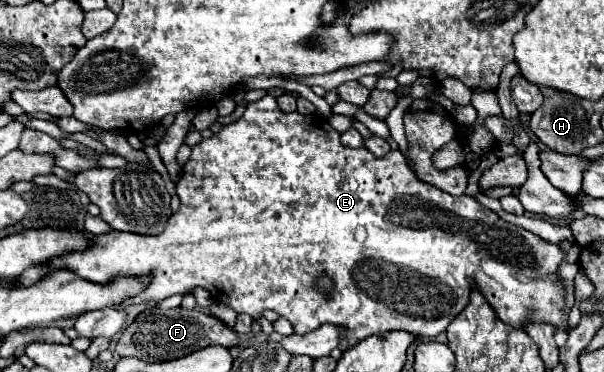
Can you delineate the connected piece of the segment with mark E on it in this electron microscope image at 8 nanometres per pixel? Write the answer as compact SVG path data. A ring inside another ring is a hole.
M265 95L259 101L249 103L245 113L237 121L233 121L229 125L223 125L223 129L219 133L215 133L213 137L209 137L203 143L199 143L193 149L191 159L185 163L183 171L185 173L177 181L177 195L181 199L181 207L179 207L177 213L171 215L169 223L167 223L167 229L161 235L143 237L143 235L115 231L115 229L111 229L109 233L103 233L103 235L91 235L87 249L65 253L61 257L51 257L51 261L47 261L45 267L31 267L31 269L23 271L19 275L19 279L17 279L17 285L19 287L35 285L53 269L71 269L73 273L77 273L85 281L99 283L99 285L107 285L107 283L111 283L111 281L115 281L119 277L151 277L149 285L139 295L121 301L119 305L115 305L117 309L125 309L125 307L139 305L139 303L157 303L157 301L161 301L165 297L171 297L175 293L189 295L189 293L193 293L195 287L203 287L203 289L207 289L211 293L211 297L215 301L221 301L221 303L229 305L237 313L247 313L253 319L259 319L265 309L277 311L279 315L283 315L285 319L289 319L293 323L295 333L299 333L299 335L307 335L307 333L311 333L313 329L317 329L317 327L321 327L325 323L331 323L331 325L337 325L341 329L347 329L347 331L341 333L341 343L339 343L341 351L355 347L359 341L363 341L369 335L379 335L379 333L387 333L387 331L407 331L407 333L413 333L417 337L439 335L441 331L447 329L447 325L453 321L453 317L459 311L463 311L465 305L469 303L469 295L471 295L469 279L477 281L477 285L485 293L485 299L497 311L499 319L503 323L511 325L511 327L525 325L525 321L529 317L543 319L543 321L555 325L557 329L565 325L565 317L563 317L563 303L565 303L565 299L563 299L563 287L561 287L559 277L557 277L557 267L559 267L559 263L563 259L575 263L577 257L579 257L579 245L575 245L569 253L563 253L559 249L559 245L551 245L551 243L543 241L541 237L533 235L531 231L525 231L521 227L515 227L515 225L499 219L493 211L489 211L483 205L479 205L473 197L469 197L469 195L451 197L449 193L443 193L441 189L435 189L435 187L419 181L413 175L413 171L407 165L407 159L403 157L401 151L389 151L385 157L375 157L365 147L357 147L357 149L343 147L339 143L339 133L321 115L279 113L275 97ZM321 275L329 277L333 281L331 293L321 293L321 289L315 287L317 279Z

